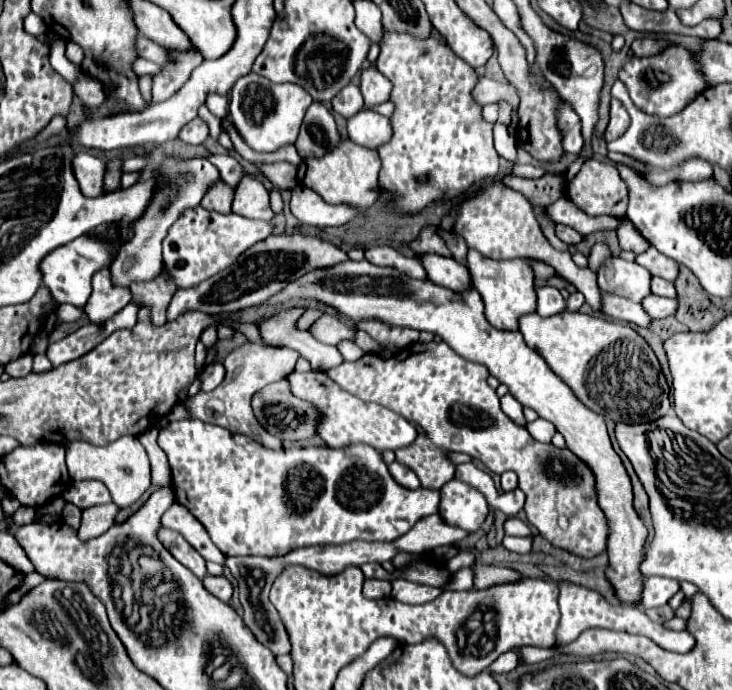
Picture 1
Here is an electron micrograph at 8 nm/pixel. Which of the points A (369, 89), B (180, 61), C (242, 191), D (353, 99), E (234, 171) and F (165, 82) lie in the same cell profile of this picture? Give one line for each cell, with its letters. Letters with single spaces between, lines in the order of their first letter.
A
B F
C
D
E

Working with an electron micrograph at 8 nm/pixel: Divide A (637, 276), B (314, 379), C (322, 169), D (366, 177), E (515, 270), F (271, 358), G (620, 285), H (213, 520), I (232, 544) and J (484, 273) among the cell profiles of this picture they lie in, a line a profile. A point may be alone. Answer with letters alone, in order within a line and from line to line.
A G
B
C D
E J
F
H I

